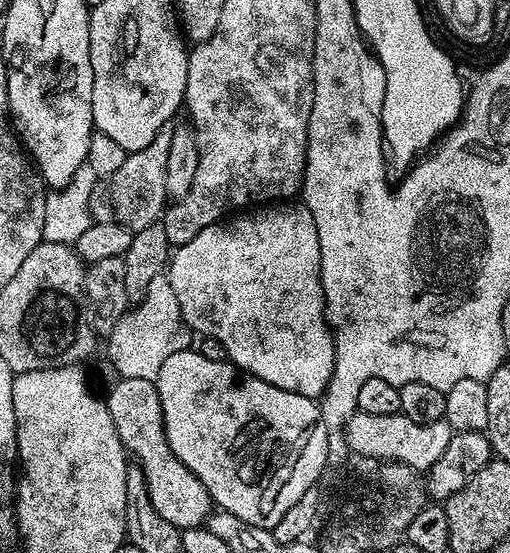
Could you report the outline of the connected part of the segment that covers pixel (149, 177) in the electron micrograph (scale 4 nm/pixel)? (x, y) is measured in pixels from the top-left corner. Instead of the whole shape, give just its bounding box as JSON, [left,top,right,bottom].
[88,125,173,231]

